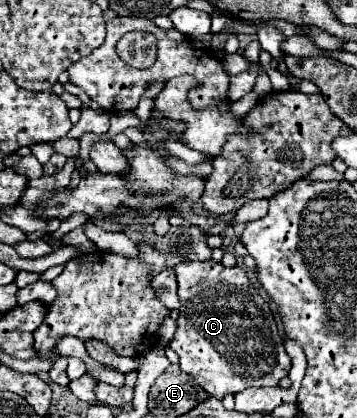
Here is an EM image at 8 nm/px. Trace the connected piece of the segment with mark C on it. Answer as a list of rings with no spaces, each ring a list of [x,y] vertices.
[[[204,260],[204,262],[182,262],[174,268],[178,278],[178,296],[180,296],[180,316],[178,330],[170,342],[170,348],[180,356],[180,368],[194,376],[196,382],[216,400],[222,400],[226,394],[238,394],[246,388],[276,386],[290,370],[290,356],[284,350],[284,342],[278,334],[274,314],[268,302],[260,296],[258,288],[246,276],[242,266],[228,268],[222,262]]]

